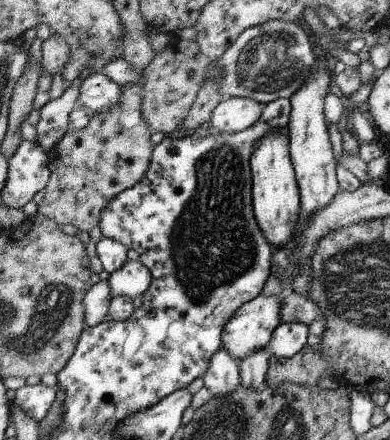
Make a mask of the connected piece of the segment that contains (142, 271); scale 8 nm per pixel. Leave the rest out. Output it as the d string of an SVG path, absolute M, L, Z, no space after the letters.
M127 260L120 269L106 276L112 298L128 296L134 299L151 284L150 270L139 260Z

